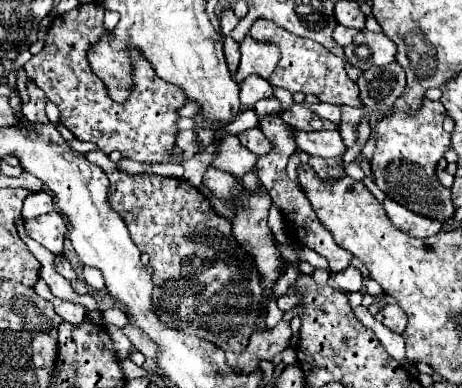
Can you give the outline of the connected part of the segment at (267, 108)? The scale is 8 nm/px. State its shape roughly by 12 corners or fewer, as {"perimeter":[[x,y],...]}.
{"perimeter":[[264,99],[254,105],[258,121],[282,111],[278,99]]}

